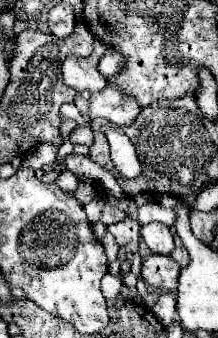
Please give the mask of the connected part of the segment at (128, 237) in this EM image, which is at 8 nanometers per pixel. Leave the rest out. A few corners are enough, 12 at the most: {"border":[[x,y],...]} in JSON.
{"border":[[125,218],[109,232],[119,244],[121,258],[137,252],[139,222]]}

